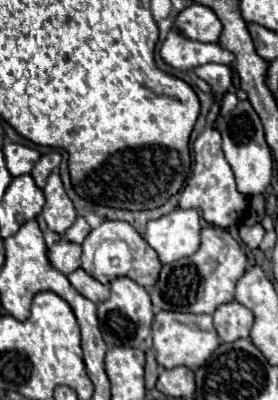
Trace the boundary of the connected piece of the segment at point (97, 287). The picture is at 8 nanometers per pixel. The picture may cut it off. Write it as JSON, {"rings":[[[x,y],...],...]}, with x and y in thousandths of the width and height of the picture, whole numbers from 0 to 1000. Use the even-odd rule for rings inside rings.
{"rings":[[[277,673],[263,683],[241,688],[241,698],[255,703],[255,713],[306,738],[313,748],[327,748],[335,758],[363,758],[392,743],[392,723],[378,713],[363,713],[349,698],[335,698],[327,688],[313,688],[299,673]]]}

